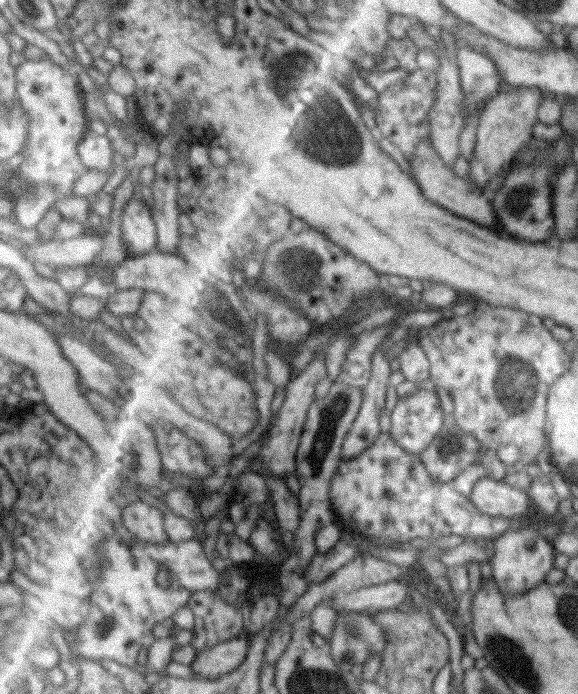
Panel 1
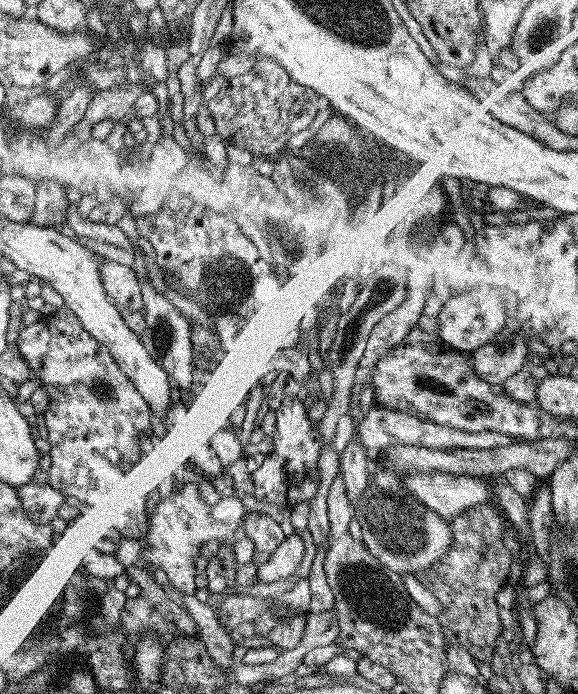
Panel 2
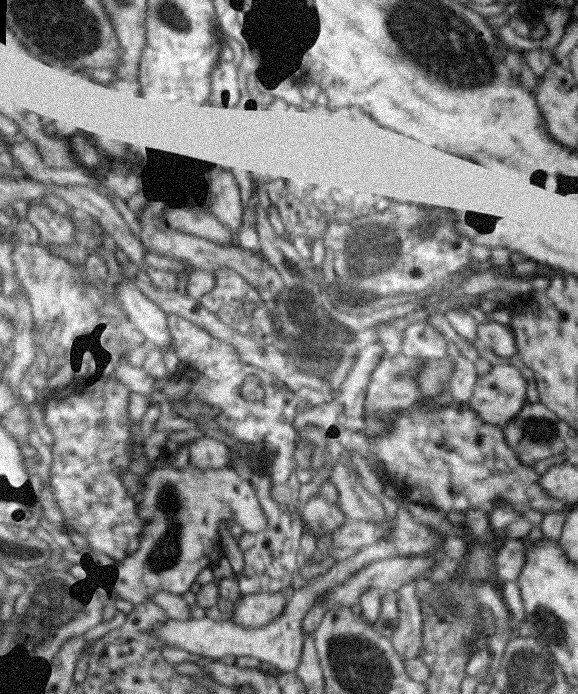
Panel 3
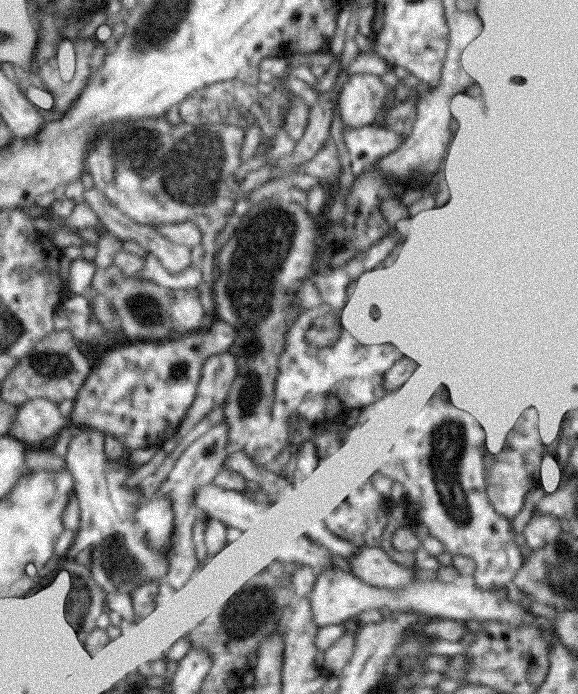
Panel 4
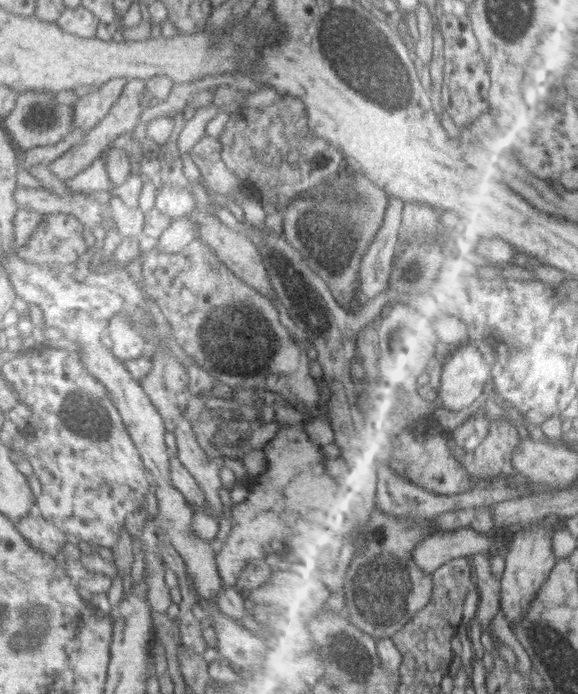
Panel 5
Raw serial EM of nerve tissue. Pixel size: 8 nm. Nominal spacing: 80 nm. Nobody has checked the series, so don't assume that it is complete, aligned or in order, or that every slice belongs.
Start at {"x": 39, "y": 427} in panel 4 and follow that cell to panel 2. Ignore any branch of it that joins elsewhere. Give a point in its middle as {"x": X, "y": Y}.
{"x": 562, "y": 397}

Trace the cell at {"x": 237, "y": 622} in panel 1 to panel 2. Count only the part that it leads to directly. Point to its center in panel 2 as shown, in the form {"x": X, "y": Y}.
{"x": 267, "y": 536}

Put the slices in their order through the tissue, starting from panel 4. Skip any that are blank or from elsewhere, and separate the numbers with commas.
4, 3, 1, 2, 5

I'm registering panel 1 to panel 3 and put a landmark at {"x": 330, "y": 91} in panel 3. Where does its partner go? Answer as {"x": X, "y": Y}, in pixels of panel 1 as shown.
{"x": 230, "y": 153}

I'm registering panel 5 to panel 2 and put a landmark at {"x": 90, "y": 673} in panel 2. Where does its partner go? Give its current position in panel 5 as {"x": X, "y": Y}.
{"x": 75, "y": 689}

